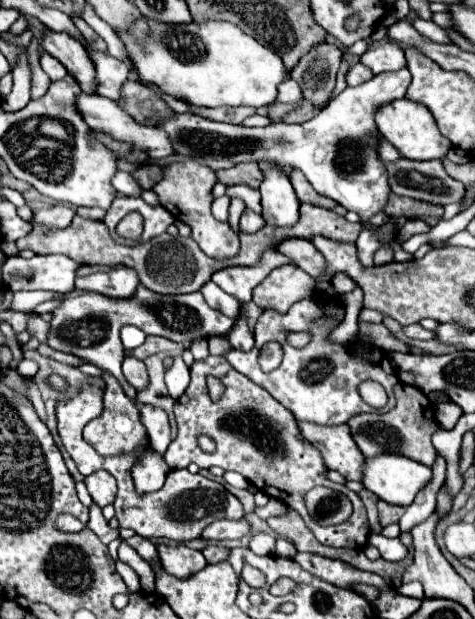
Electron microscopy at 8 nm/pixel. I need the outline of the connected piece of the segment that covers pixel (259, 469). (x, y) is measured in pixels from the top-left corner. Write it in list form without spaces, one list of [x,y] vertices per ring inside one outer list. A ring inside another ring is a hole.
[[[208,356],[206,360],[194,362],[190,368],[190,376],[192,376],[190,386],[174,404],[178,436],[176,440],[170,442],[168,452],[164,456],[170,468],[186,468],[190,462],[194,462],[198,464],[198,468],[220,466],[222,470],[240,472],[258,490],[294,508],[304,518],[306,526],[312,530],[318,542],[336,546],[336,548],[364,548],[366,546],[370,524],[368,524],[366,508],[360,496],[348,490],[344,484],[336,484],[326,478],[328,468],[324,466],[320,450],[302,438],[298,422],[288,408],[284,408],[278,400],[274,400],[264,388],[254,384],[250,378],[246,378],[244,374],[238,374],[224,356]],[[208,376],[218,376],[226,386],[226,392],[222,394],[218,402],[214,402],[208,394],[208,386],[206,386]],[[198,434],[206,434],[216,442],[214,454],[204,454],[200,450],[196,442]],[[314,486],[328,486],[332,490],[344,492],[354,506],[352,516],[344,524],[338,524],[338,526],[326,526],[326,528],[318,526],[310,518],[304,506],[304,494],[312,490]]]

